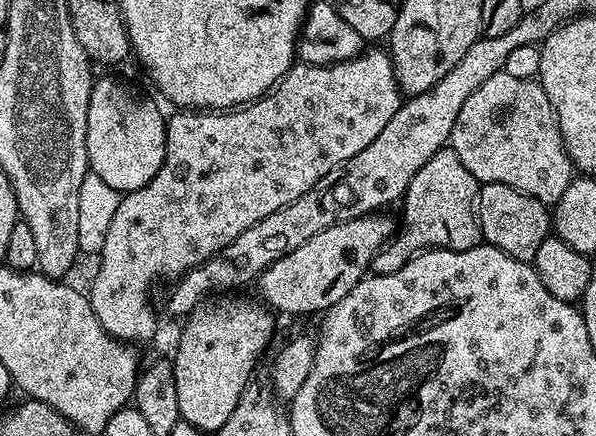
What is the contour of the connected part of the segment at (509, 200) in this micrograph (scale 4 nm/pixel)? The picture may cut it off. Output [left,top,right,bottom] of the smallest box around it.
[476,184,552,263]

